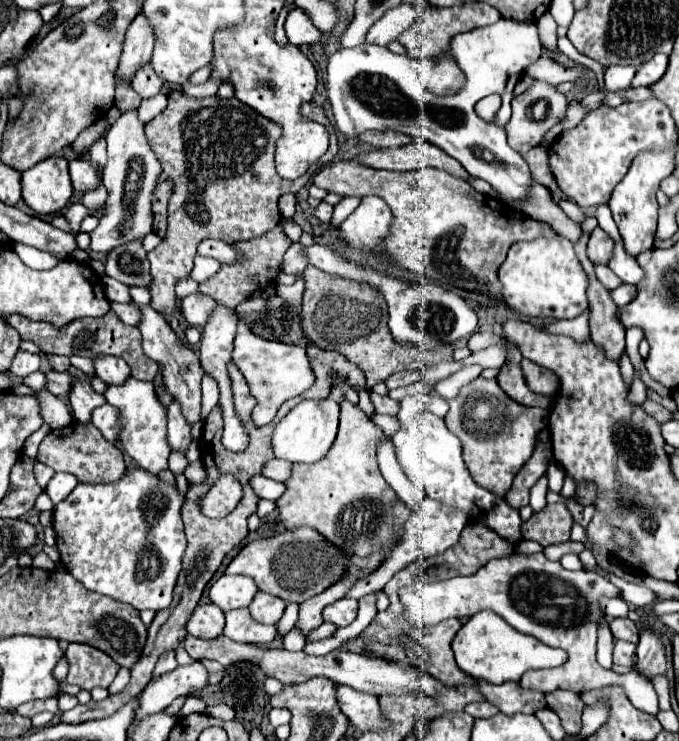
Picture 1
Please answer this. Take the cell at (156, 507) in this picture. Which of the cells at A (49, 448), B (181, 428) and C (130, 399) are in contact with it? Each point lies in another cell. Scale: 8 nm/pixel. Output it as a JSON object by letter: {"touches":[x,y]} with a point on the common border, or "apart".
{"A":{"touches":[104,482]},"B":"apart","C":{"touches":[147,469]}}

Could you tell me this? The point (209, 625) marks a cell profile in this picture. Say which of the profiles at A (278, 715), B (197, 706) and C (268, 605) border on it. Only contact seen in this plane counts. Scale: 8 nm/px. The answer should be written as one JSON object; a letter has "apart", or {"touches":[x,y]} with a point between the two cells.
{"A":"apart","B":"apart","C":"apart"}

